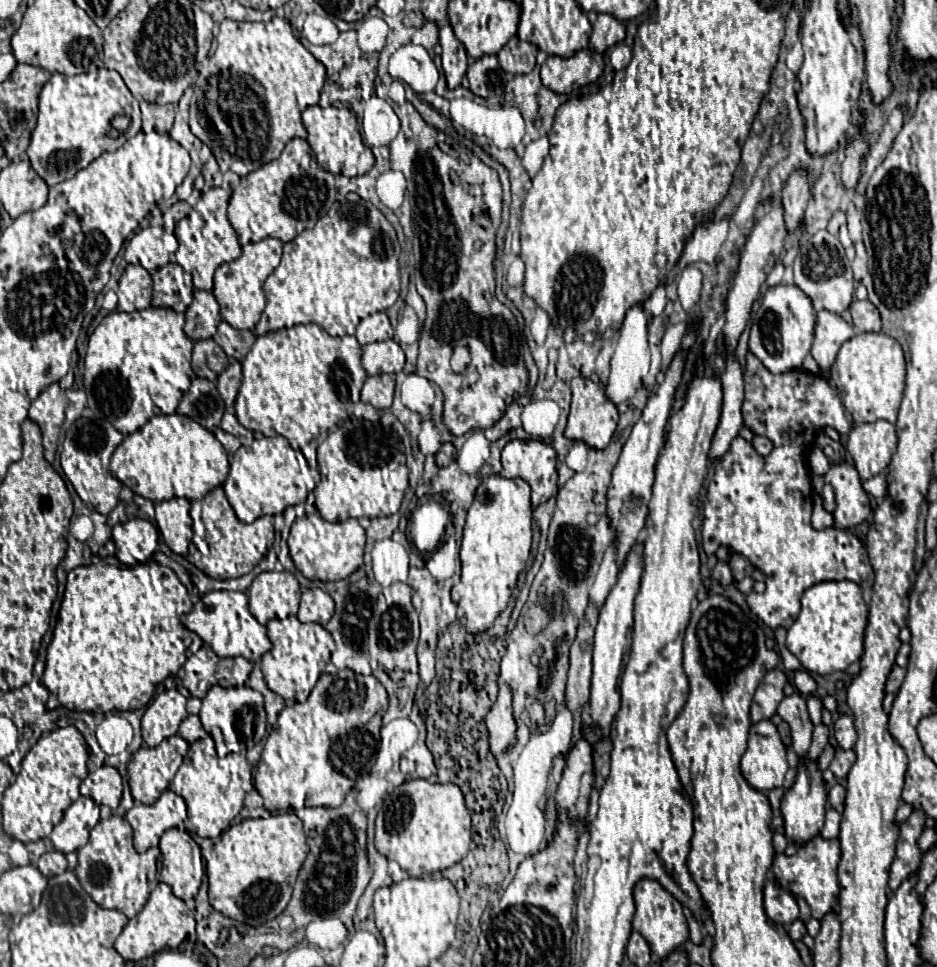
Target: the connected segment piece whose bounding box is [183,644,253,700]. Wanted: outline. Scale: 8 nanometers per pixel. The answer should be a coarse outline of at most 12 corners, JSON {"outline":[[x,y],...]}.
{"outline":[[207,644],[187,658],[183,686],[203,700],[211,686],[245,686],[253,664],[219,658]]}

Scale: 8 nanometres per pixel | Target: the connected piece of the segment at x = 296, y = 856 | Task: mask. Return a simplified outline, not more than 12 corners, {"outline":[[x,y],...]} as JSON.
{"outline":[[295,814],[233,824],[201,849],[209,904],[277,918],[309,852]]}

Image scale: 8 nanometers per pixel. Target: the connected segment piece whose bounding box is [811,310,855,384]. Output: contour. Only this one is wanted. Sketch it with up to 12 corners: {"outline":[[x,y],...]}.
{"outline":[[817,312],[811,356],[829,370],[841,344],[855,334],[839,314]]}

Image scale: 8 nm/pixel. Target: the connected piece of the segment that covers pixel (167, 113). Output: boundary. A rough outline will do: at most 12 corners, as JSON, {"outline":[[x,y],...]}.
{"outline":[[140,103],[142,131],[169,132],[175,118],[172,104]]}

